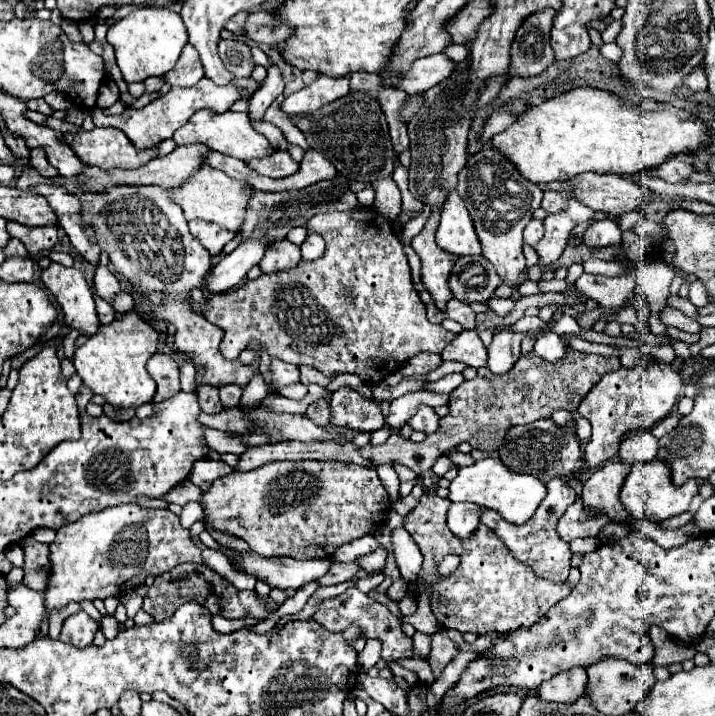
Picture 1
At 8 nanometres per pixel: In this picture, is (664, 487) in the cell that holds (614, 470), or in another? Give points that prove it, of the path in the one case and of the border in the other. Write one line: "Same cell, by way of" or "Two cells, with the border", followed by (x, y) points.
Two cells, with the border (629, 515), (628, 511), (622, 506), (621, 503), (620, 488), (623, 486), (624, 480), (627, 478), (627, 475), (629, 474), (631, 464)

